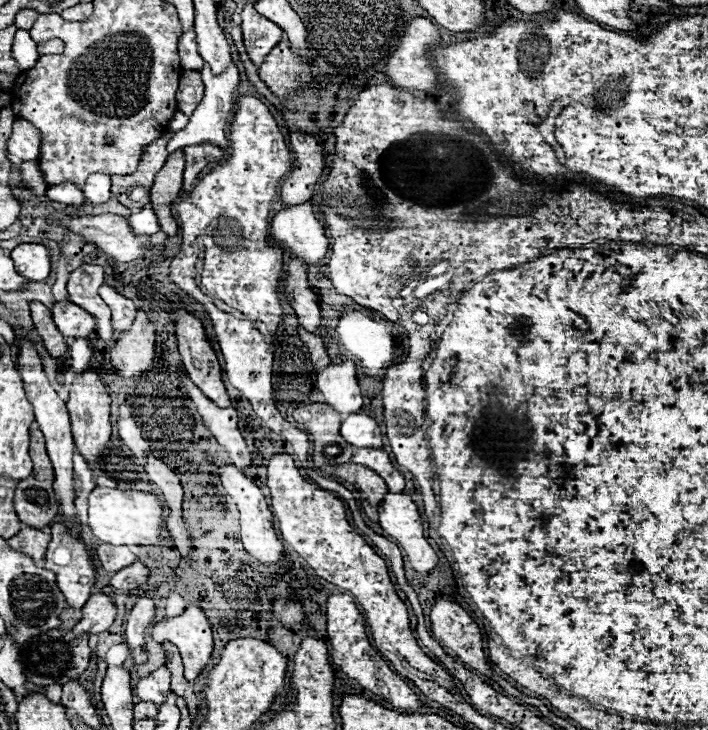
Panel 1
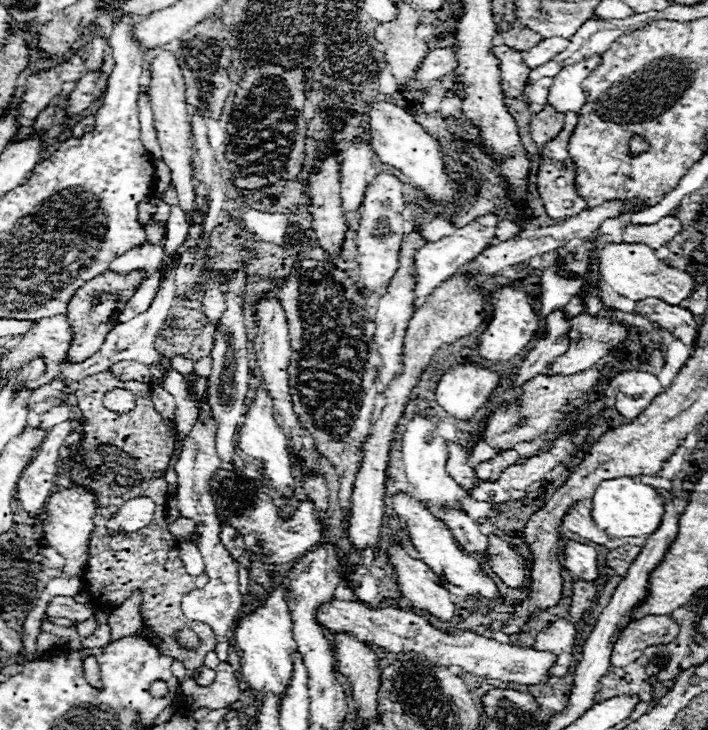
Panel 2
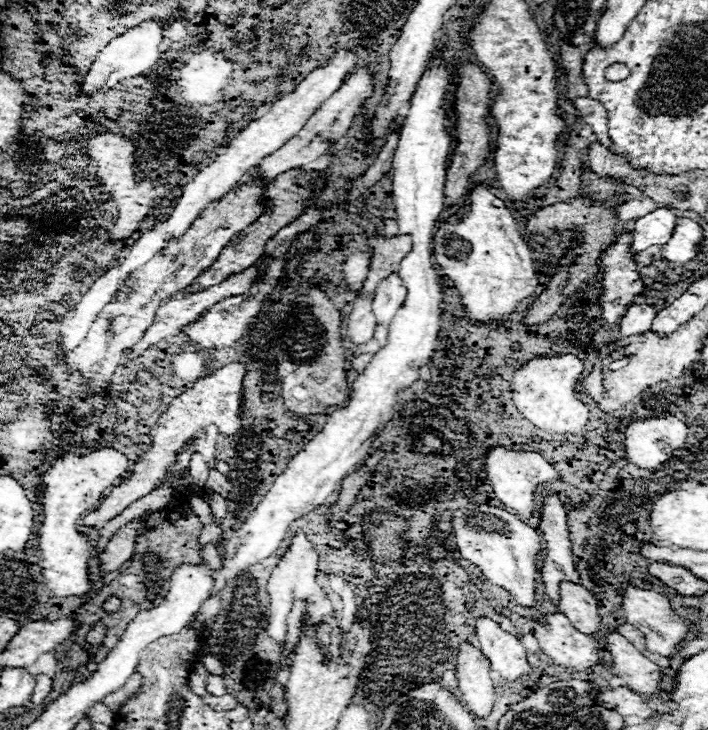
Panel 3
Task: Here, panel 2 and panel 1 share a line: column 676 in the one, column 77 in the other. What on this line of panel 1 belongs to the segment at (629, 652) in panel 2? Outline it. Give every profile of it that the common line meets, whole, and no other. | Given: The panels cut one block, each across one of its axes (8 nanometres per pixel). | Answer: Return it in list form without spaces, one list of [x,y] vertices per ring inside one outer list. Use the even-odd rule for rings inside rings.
[[[94,590],[94,594],[88,598],[88,602],[82,608],[82,620],[76,624],[74,634],[100,634],[108,630],[116,618],[116,606],[110,596],[102,594],[100,590]]]

